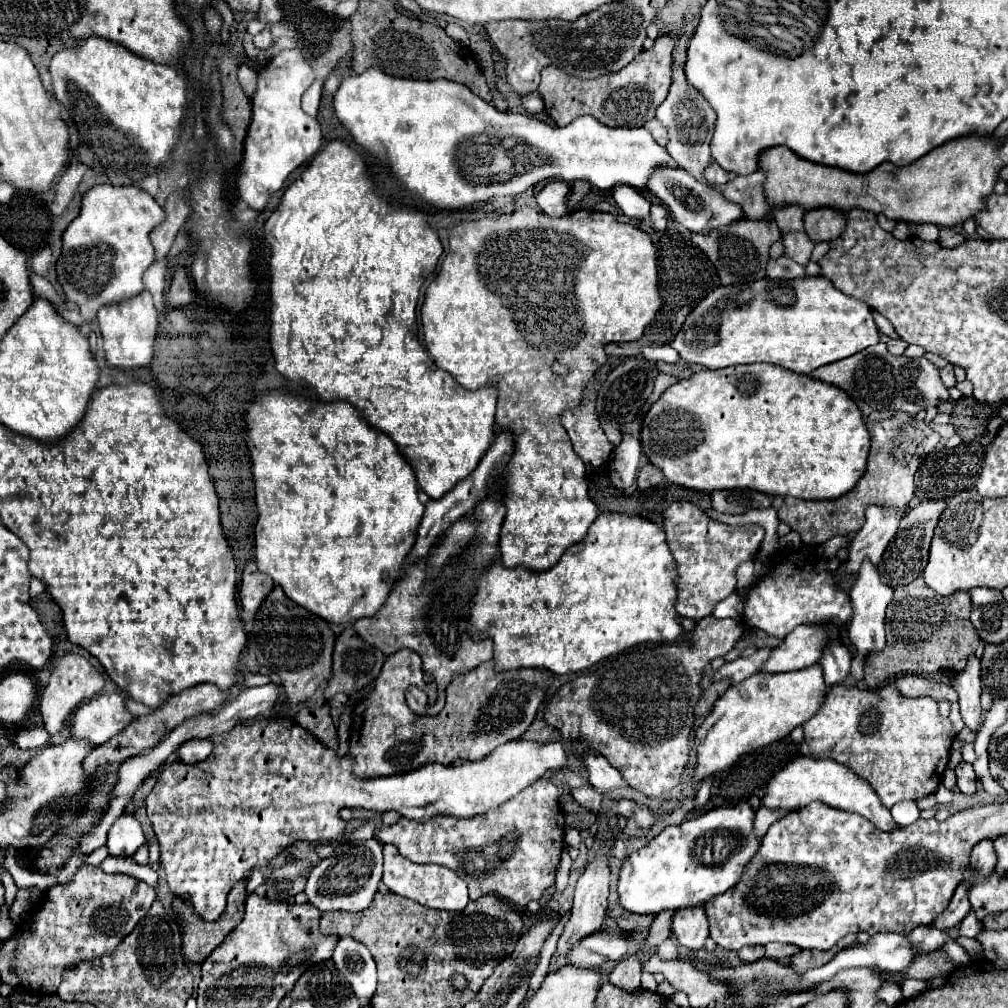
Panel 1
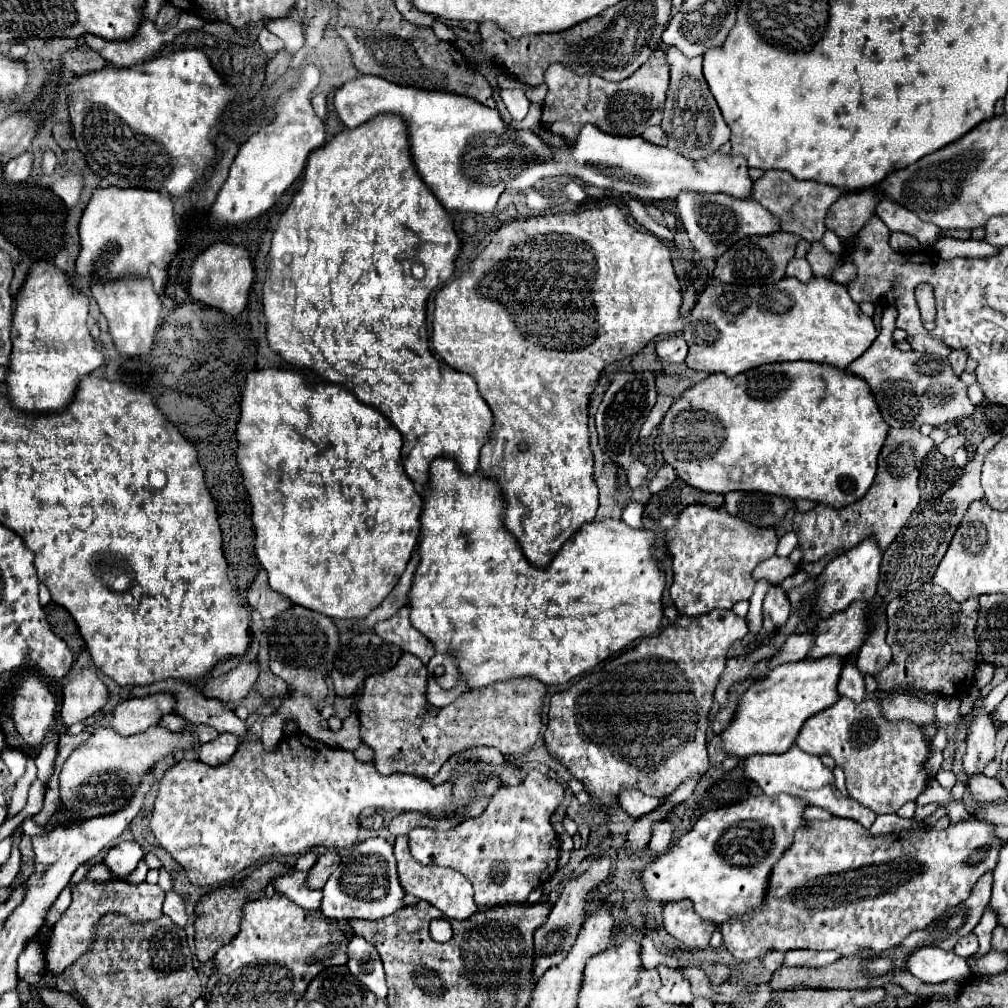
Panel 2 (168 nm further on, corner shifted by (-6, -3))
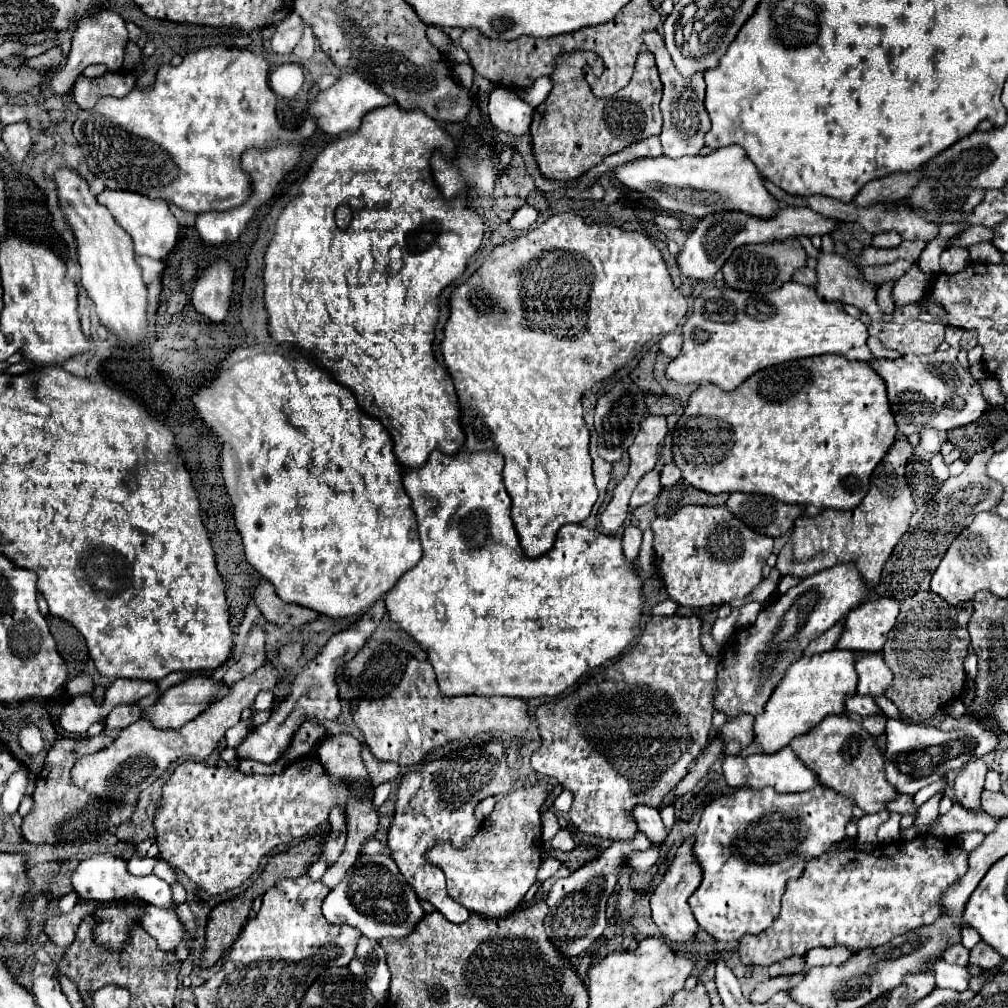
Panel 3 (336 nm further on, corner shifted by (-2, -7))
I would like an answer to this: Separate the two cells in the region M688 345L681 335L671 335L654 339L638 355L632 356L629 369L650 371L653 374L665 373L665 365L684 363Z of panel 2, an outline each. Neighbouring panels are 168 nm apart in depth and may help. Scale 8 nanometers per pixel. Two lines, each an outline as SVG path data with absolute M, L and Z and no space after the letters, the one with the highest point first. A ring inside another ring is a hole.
M671 335L656 339L656 353L665 365L684 363L688 345L681 335Z
M656 339L642 349L638 355L632 356L628 363L631 361L629 369L639 371L650 371L653 374L665 373L665 364L660 362L656 353Z

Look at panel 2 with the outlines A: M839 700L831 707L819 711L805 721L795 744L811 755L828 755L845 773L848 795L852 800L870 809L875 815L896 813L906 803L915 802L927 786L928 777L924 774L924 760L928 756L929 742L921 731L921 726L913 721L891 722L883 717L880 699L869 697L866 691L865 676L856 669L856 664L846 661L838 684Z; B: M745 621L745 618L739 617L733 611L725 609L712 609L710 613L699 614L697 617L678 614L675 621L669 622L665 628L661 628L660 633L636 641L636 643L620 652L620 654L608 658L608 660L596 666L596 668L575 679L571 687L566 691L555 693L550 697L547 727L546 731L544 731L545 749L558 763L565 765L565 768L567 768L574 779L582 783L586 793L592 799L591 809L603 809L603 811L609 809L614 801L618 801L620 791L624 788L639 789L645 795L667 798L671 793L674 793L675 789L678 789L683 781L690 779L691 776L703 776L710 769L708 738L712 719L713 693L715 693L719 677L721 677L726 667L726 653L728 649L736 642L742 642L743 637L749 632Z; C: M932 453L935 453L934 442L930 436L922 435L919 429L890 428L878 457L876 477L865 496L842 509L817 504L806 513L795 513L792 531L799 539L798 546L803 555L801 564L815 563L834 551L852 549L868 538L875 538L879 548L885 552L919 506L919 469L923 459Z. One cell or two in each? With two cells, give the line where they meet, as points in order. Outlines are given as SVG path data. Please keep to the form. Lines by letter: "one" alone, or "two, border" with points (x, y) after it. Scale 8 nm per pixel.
A: two, border (840, 696), (847, 696), (856, 702), (868, 697)
B: one
C: one

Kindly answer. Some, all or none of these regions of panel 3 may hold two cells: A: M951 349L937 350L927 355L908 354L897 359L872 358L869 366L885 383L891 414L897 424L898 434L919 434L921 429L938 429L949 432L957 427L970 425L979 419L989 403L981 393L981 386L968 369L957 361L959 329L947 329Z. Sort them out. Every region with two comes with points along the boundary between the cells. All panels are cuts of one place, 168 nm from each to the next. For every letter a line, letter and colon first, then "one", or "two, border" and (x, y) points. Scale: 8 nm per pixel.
A: one

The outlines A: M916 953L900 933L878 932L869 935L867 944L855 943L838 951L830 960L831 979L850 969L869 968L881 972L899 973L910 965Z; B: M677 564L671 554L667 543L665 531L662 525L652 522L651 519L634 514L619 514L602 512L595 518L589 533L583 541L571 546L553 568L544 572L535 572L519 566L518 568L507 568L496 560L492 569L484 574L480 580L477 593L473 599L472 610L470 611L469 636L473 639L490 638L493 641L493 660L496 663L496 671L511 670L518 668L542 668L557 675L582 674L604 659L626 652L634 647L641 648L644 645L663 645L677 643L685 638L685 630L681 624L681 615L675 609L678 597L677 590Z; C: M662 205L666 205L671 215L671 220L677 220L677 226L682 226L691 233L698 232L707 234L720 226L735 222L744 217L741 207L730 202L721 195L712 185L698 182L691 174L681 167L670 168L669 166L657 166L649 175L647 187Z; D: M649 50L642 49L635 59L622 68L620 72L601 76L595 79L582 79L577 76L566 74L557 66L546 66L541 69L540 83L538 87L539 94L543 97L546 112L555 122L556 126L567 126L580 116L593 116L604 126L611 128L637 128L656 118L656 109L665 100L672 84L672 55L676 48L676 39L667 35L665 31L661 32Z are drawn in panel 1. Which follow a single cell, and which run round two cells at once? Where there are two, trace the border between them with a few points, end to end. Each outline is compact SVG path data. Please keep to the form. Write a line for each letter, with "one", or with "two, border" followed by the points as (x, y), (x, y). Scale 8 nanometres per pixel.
A: one
B: one
C: one
D: one

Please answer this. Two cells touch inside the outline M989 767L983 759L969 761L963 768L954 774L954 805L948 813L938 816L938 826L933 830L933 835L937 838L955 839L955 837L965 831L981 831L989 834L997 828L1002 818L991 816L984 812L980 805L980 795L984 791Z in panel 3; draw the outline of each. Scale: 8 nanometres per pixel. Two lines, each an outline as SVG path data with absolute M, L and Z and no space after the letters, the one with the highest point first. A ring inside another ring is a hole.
M983 759L969 761L954 774L954 800L967 809L981 808L980 795L984 791L989 767Z
M954 802L948 813L938 816L938 826L933 830L937 838L955 839L965 831L981 831L989 834L997 828L1002 818L991 816L983 808L967 809Z

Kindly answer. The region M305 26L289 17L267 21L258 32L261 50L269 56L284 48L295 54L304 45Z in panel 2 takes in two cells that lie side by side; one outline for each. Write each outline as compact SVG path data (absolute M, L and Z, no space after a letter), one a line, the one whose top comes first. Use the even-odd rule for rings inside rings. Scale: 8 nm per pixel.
M289 17L270 20L262 25L263 28L280 37L284 41L285 48L293 54L304 45L303 32L305 26L305 23L298 23Z
M266 28L259 29L258 42L260 43L261 50L264 54L269 56L274 55L276 52L279 52L279 50L285 48L284 41Z

